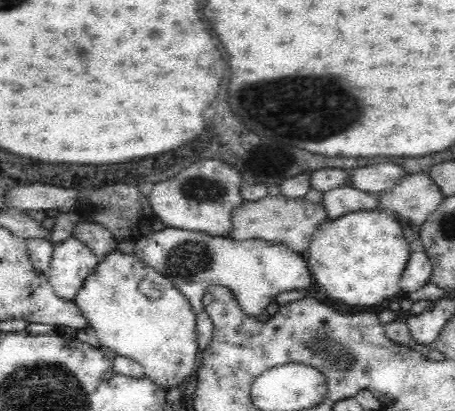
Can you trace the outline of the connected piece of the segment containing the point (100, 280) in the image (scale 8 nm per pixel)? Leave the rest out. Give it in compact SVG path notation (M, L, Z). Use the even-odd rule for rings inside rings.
M116 249L100 259L97 268L82 282L81 289L74 296L74 303L92 326L100 340L101 347L108 347L120 356L131 358L142 365L145 376L166 391L176 388L178 384L194 372L200 356L198 347L197 324L190 302L168 279L156 270L150 269L134 254L124 254Z

